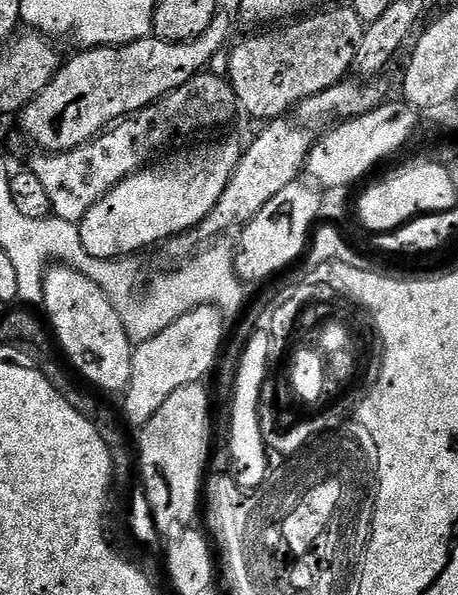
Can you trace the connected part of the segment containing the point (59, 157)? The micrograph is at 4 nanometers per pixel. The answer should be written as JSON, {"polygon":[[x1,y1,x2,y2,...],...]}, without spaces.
{"polygon":[[201,72,196,74,182,88,174,92,165,94,157,102,150,103,146,108,142,108,136,114,130,114,126,118,120,119,111,128,102,134,96,135,91,142,82,144,73,150,61,150,59,152,36,152,30,163,30,169,34,176,38,176,38,181,46,188,46,193,50,195,50,208,55,217,67,222,79,223,124,178,129,178,137,170,144,169,157,157,156,150,160,150,175,134,196,134,199,130,212,130,215,126,224,126,227,122,232,122,238,115,236,97,231,82,223,74,211,72]]}

